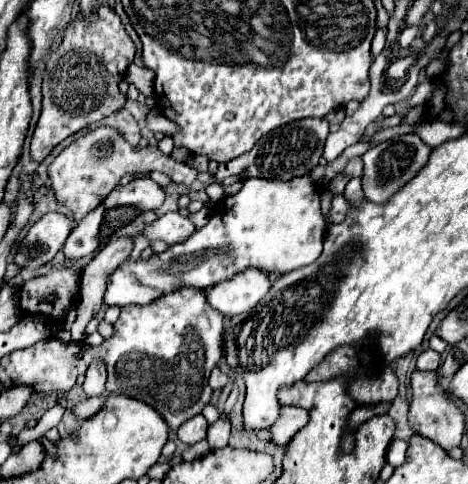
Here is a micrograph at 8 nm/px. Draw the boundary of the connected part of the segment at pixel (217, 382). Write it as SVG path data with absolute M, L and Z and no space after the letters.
M215 367L215 369L211 371L211 377L209 377L209 385L211 385L211 389L221 389L227 381L229 381L229 377L227 377L219 367Z

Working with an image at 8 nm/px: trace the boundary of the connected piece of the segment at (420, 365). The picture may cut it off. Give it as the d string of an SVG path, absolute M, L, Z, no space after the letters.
M427 349L417 357L417 369L419 371L435 371L439 367L439 363L441 363L441 355L433 349Z

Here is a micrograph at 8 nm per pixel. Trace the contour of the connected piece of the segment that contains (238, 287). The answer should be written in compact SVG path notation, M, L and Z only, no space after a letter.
M247 267L231 279L217 283L207 291L207 301L213 309L231 317L251 311L271 289L271 279L263 269Z

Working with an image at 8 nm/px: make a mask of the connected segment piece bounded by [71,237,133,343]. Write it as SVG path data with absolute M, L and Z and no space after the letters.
M119 237L109 241L103 251L91 259L83 273L83 289L77 303L77 319L71 325L71 343L81 343L85 339L85 327L91 317L101 309L103 291L107 285L107 275L123 263L133 251L133 237Z

